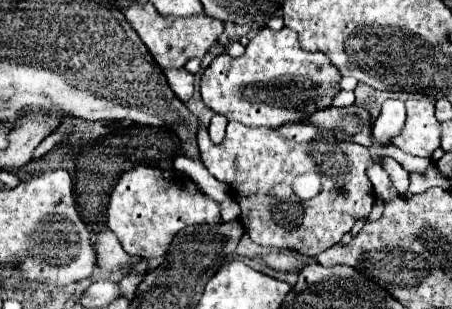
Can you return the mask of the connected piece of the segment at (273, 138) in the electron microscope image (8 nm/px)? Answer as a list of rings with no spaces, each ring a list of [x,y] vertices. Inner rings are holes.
[[[228,123],[226,137],[220,145],[212,143],[208,139],[208,129],[198,131],[198,147],[202,151],[202,163],[206,169],[222,183],[230,185],[234,189],[234,199],[240,205],[240,223],[244,231],[250,235],[250,239],[258,245],[276,247],[276,249],[298,249],[308,257],[314,257],[322,253],[324,249],[336,245],[356,223],[358,217],[366,217],[370,213],[370,207],[374,203],[374,191],[372,183],[366,177],[366,163],[372,159],[368,147],[358,145],[354,141],[338,141],[332,131],[318,131],[310,123],[288,123],[278,129],[268,127],[246,127],[242,123]],[[316,171],[322,179],[322,191],[308,201],[302,201],[294,189],[292,183],[296,179],[296,173]]]

